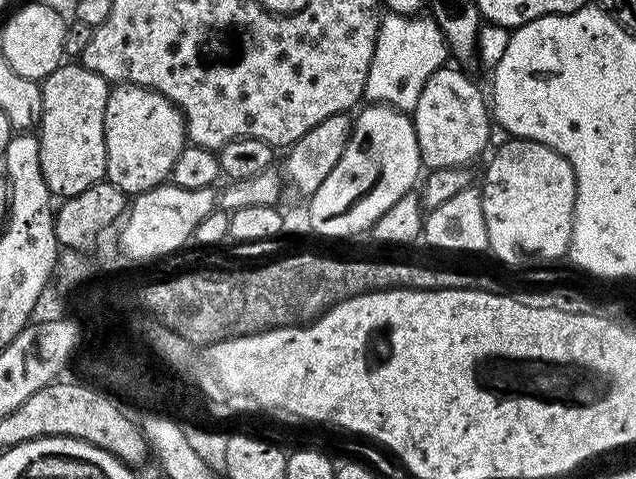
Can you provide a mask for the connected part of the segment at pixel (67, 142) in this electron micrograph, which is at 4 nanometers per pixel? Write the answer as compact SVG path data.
M65 62L40 83L41 125L39 162L54 199L64 200L87 192L105 178L105 105L110 83L79 62Z

